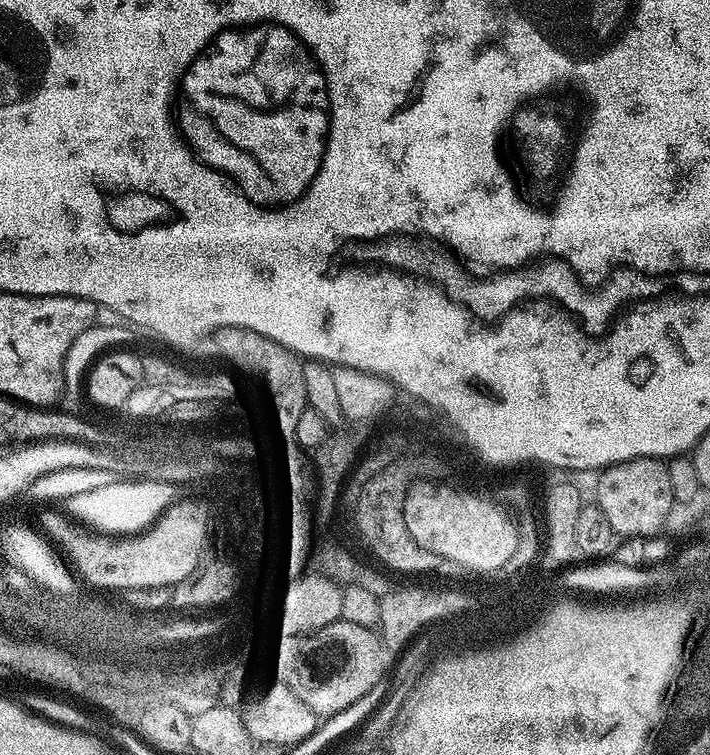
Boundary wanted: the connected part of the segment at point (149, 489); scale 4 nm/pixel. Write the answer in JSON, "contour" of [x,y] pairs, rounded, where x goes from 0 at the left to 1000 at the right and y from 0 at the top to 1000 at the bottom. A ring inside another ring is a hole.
{"contour":[[[185,633],[186,636],[169,636],[149,640],[146,657],[141,660],[141,652],[121,649],[94,664],[93,673],[107,689],[117,691],[125,701],[141,707],[156,707],[163,713],[182,711],[185,707],[196,707],[204,699],[217,694],[221,685],[234,674],[241,673],[249,661],[249,649],[241,640],[225,636],[201,636]],[[101,677],[101,678],[100,678]],[[166,683],[166,694],[161,686]]]}

